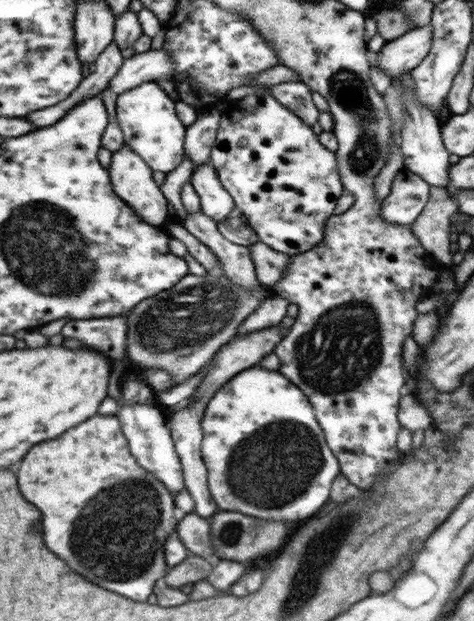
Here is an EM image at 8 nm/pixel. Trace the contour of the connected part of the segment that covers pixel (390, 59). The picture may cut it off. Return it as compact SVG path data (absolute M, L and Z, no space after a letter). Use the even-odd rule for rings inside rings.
M425 24L387 41L373 54L373 61L389 78L415 68L431 48L432 28Z

